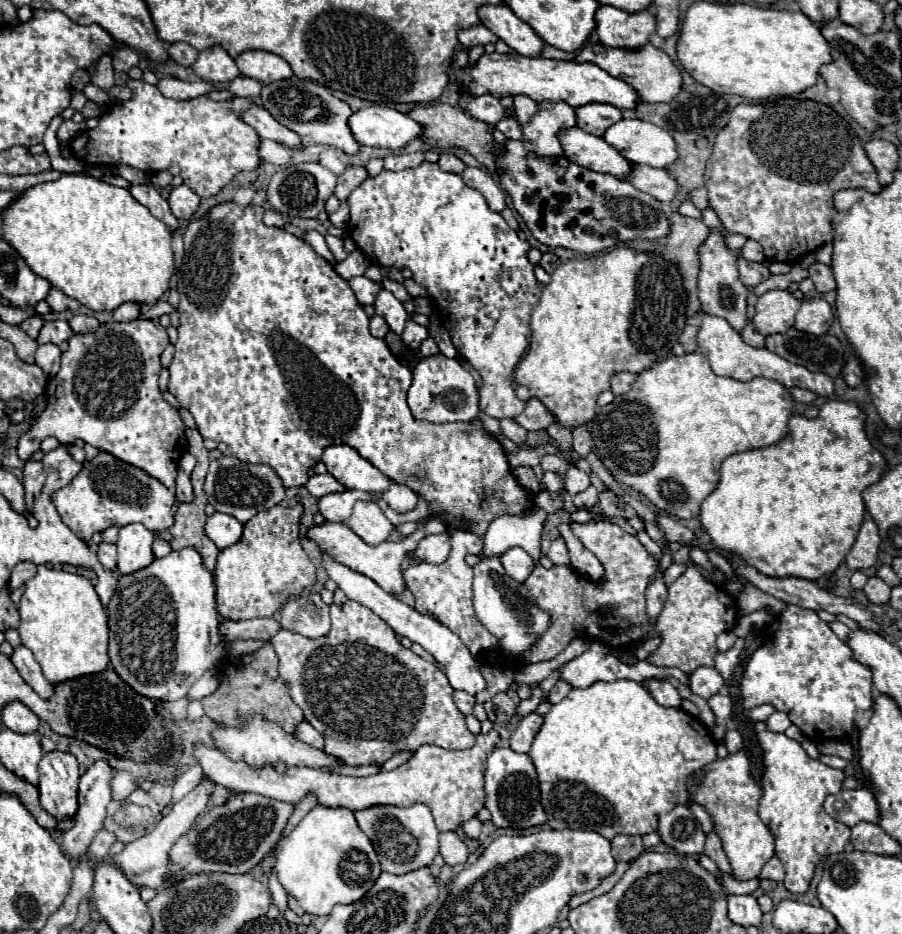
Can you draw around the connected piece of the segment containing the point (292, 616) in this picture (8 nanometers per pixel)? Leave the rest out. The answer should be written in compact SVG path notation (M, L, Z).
M319 593L297 597L283 607L281 625L305 637L323 637L331 629L329 605L321 601Z

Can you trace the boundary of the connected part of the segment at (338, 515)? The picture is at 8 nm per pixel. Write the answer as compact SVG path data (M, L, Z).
M345 491L345 493L331 493L327 497L319 499L319 511L327 521L337 521L337 523L345 523L351 517L351 509L353 503L357 499L365 499L365 501L373 501L377 499L377 495L373 493L363 493L363 491Z

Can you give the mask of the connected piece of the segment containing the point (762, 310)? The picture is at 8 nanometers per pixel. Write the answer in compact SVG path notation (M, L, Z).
M767 291L755 303L753 325L761 335L785 333L793 327L795 313L799 311L801 301L797 301L789 291Z

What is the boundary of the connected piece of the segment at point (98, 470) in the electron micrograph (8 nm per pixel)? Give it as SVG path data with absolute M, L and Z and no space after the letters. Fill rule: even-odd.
M103 451L95 457L95 463L85 463L83 471L67 487L57 489L51 501L63 523L83 541L91 541L95 531L105 531L113 525L125 527L129 523L143 523L153 533L169 529L177 509L175 495L157 479Z

